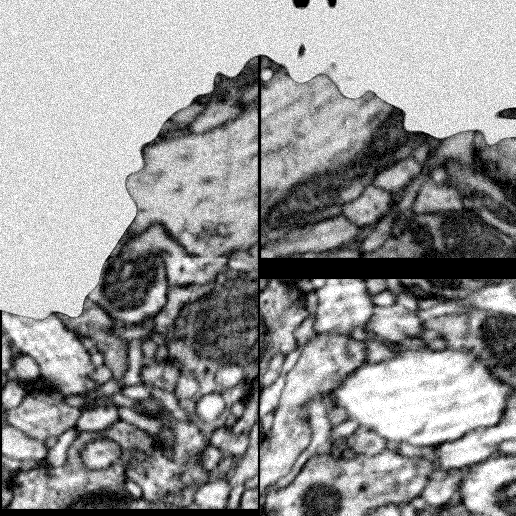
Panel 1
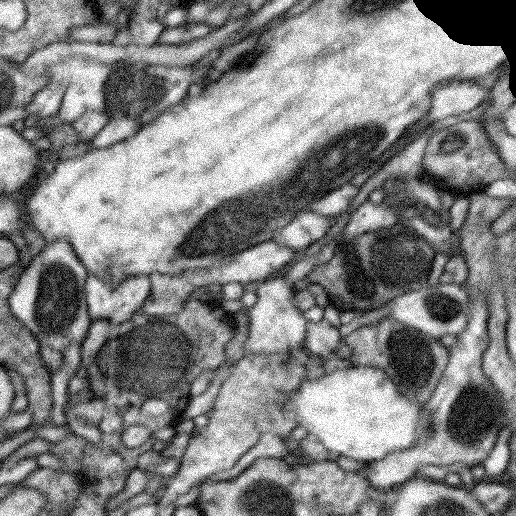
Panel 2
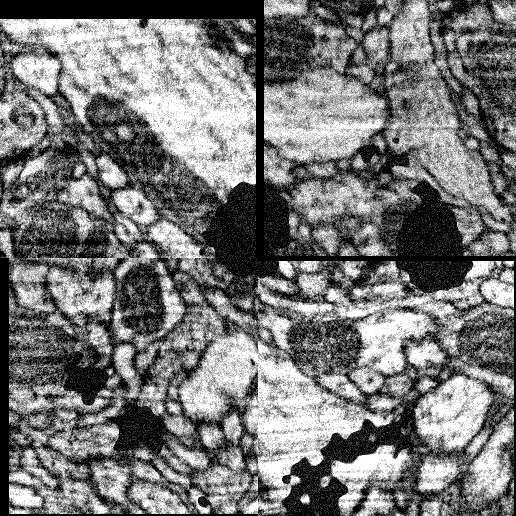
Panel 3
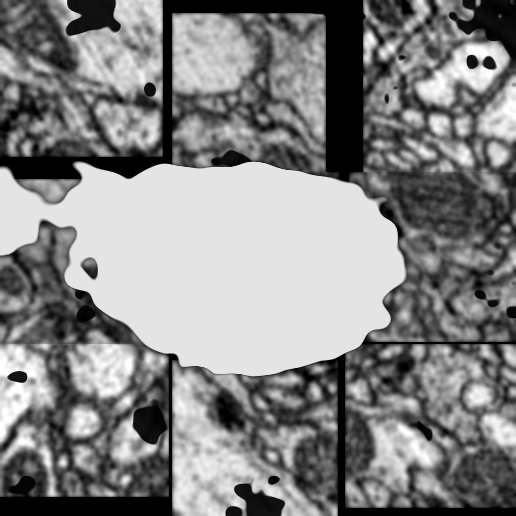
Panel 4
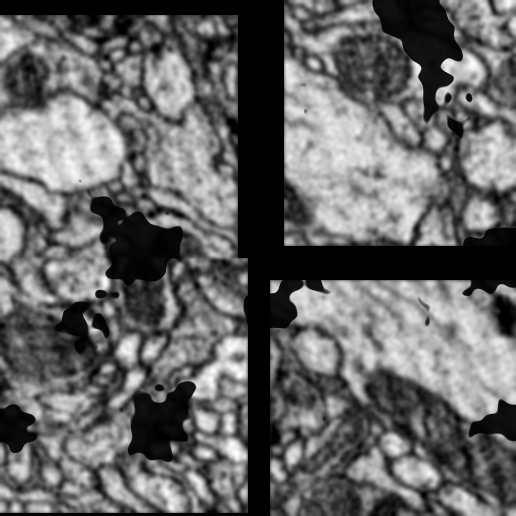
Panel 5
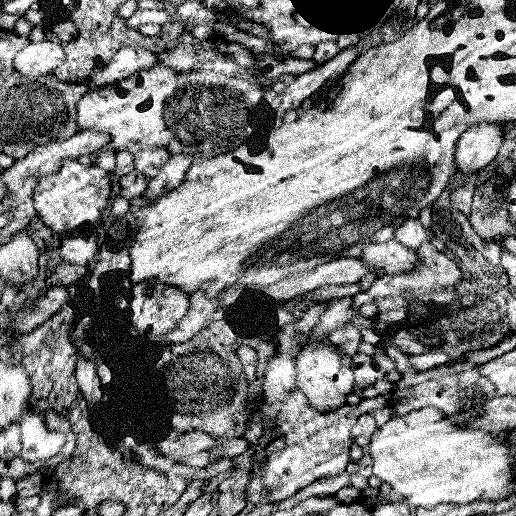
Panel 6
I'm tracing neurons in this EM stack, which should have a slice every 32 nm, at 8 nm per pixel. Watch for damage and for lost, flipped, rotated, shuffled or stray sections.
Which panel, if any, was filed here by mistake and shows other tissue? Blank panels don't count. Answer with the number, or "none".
none

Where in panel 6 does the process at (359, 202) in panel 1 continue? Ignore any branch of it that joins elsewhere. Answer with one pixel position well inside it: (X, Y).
(383, 259)

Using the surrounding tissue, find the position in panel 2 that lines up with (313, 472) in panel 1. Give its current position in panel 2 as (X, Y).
(262, 471)

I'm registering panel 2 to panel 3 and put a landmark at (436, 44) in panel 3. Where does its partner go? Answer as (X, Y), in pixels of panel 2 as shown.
(239, 340)

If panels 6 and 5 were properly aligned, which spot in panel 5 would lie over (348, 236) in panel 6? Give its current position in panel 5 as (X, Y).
(457, 461)

